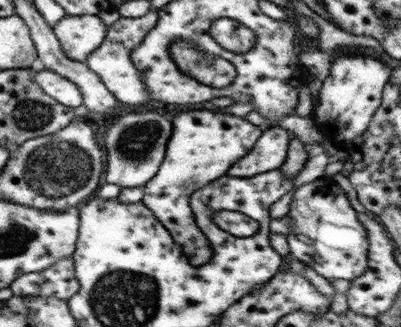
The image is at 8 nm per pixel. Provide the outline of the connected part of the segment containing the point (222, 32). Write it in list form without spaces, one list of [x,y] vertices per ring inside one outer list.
[[[233,19],[214,20],[208,33],[221,47],[235,54],[243,54],[251,50],[257,42],[250,28]]]

